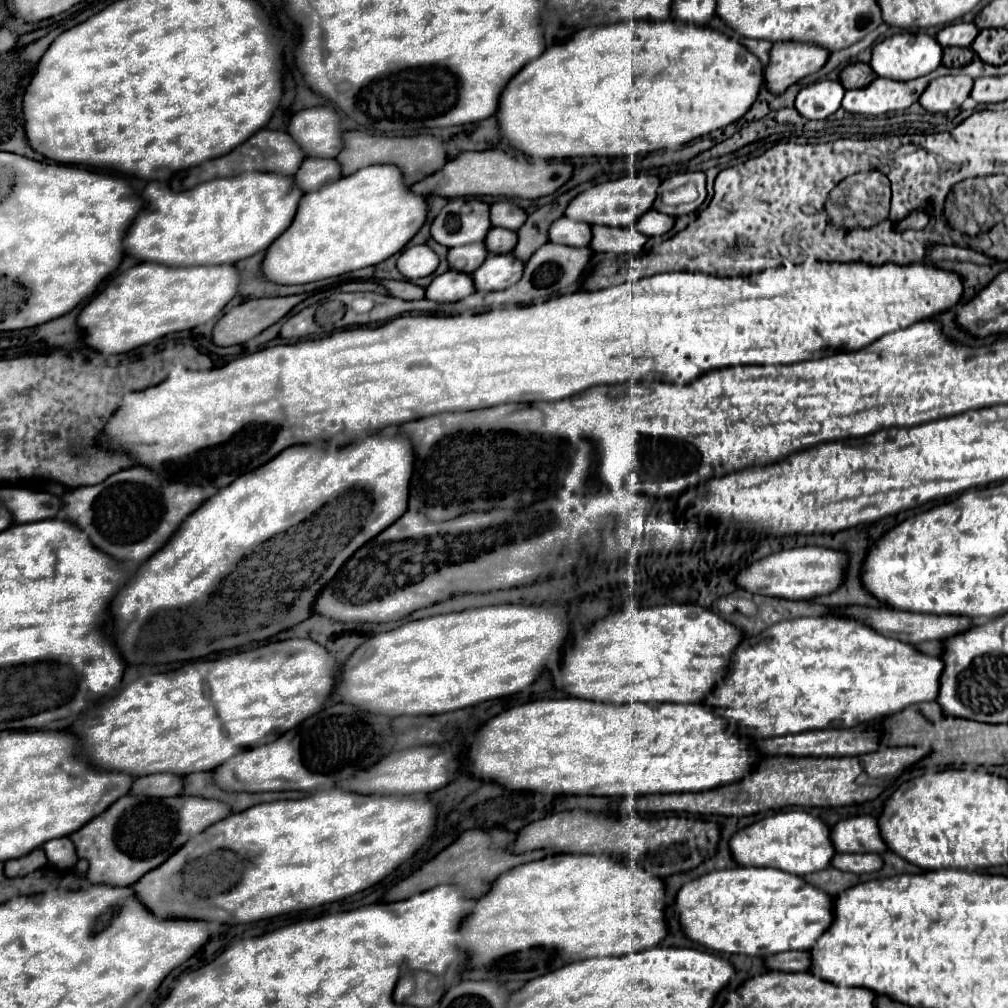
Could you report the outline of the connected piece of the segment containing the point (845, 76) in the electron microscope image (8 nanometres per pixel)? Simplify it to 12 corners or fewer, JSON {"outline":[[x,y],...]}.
{"outline":[[849,64],[839,82],[847,88],[865,88],[877,78],[869,64]]}

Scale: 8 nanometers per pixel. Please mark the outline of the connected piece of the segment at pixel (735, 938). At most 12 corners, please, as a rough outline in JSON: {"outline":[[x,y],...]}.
{"outline":[[775,868],[683,884],[675,916],[711,952],[809,950],[833,898]]}

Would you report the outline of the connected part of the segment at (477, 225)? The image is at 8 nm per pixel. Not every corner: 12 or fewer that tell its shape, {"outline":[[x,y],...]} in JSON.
{"outline":[[449,200],[431,224],[447,248],[483,242],[491,228],[481,200]]}

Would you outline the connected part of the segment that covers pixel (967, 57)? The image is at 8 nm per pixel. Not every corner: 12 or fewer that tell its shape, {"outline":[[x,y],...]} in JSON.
{"outline":[[945,48],[943,64],[961,68],[973,60],[971,48]]}

